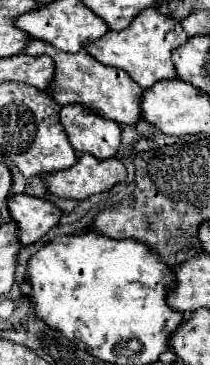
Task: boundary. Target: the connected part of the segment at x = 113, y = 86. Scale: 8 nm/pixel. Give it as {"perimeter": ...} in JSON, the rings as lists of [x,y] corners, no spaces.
{"perimeter":[[[30,40],[26,46],[26,54],[30,56],[42,56],[48,54],[56,64],[56,76],[54,76],[54,88],[60,88],[60,92],[52,92],[58,104],[82,104],[90,108],[92,112],[104,116],[106,120],[114,120],[122,126],[134,126],[138,120],[142,120],[142,88],[124,72],[118,68],[108,68],[100,64],[96,58],[92,58],[86,50],[80,50],[76,54],[62,52],[58,48],[48,46],[40,40]]]}

